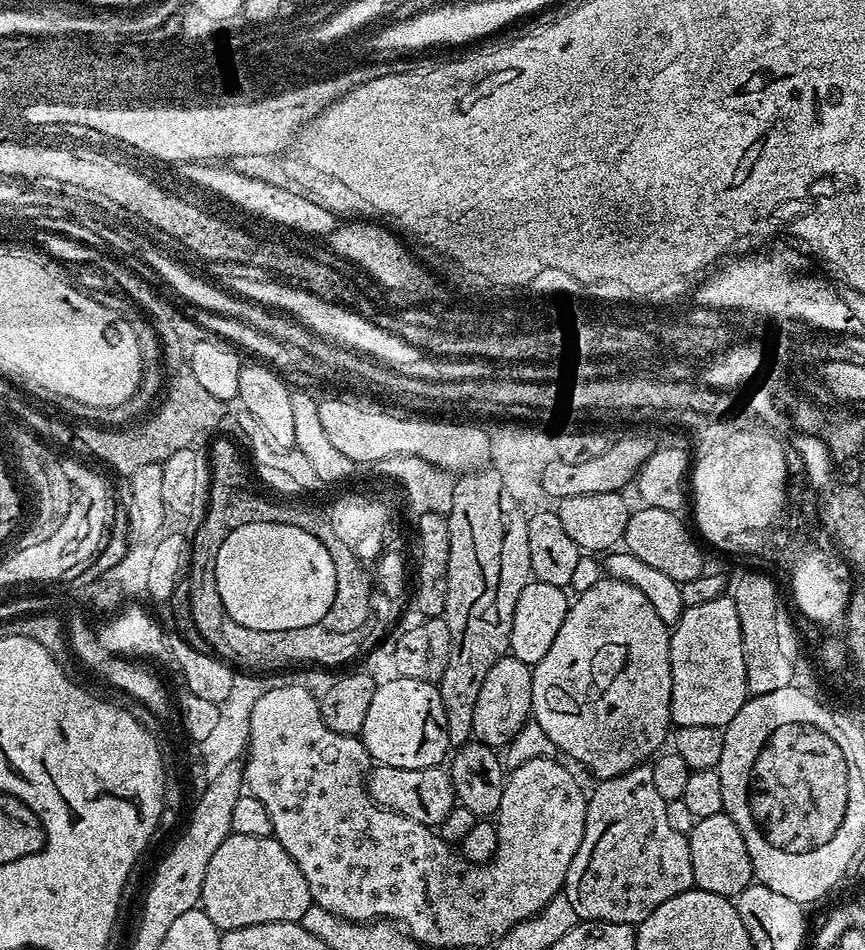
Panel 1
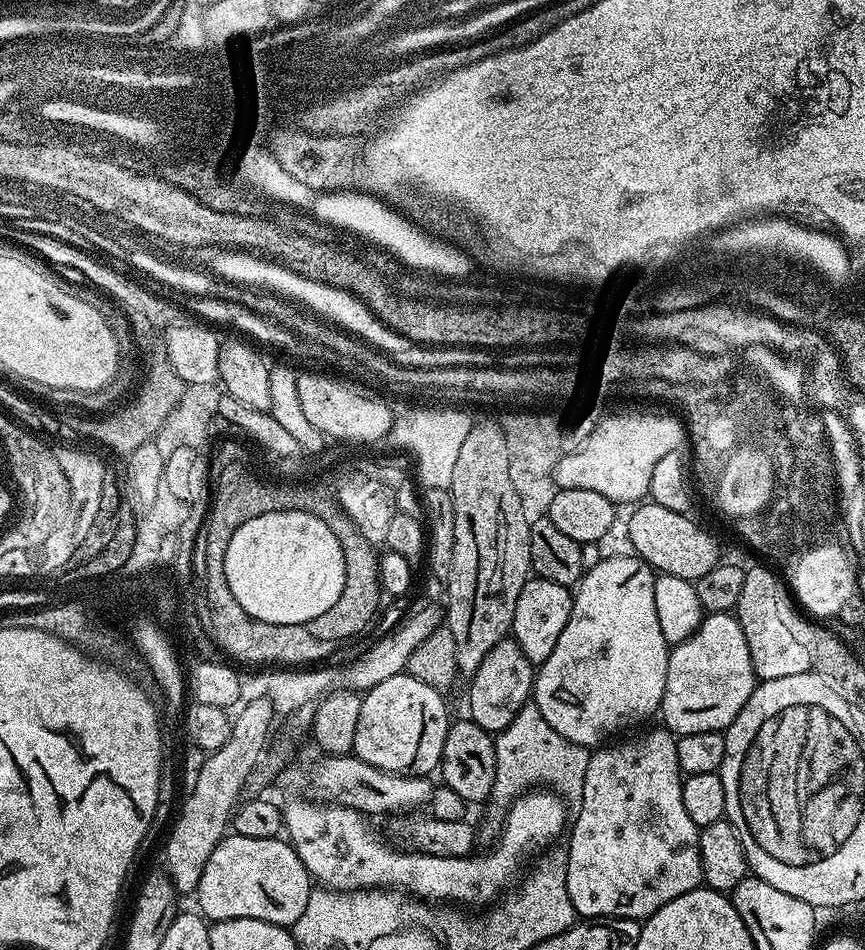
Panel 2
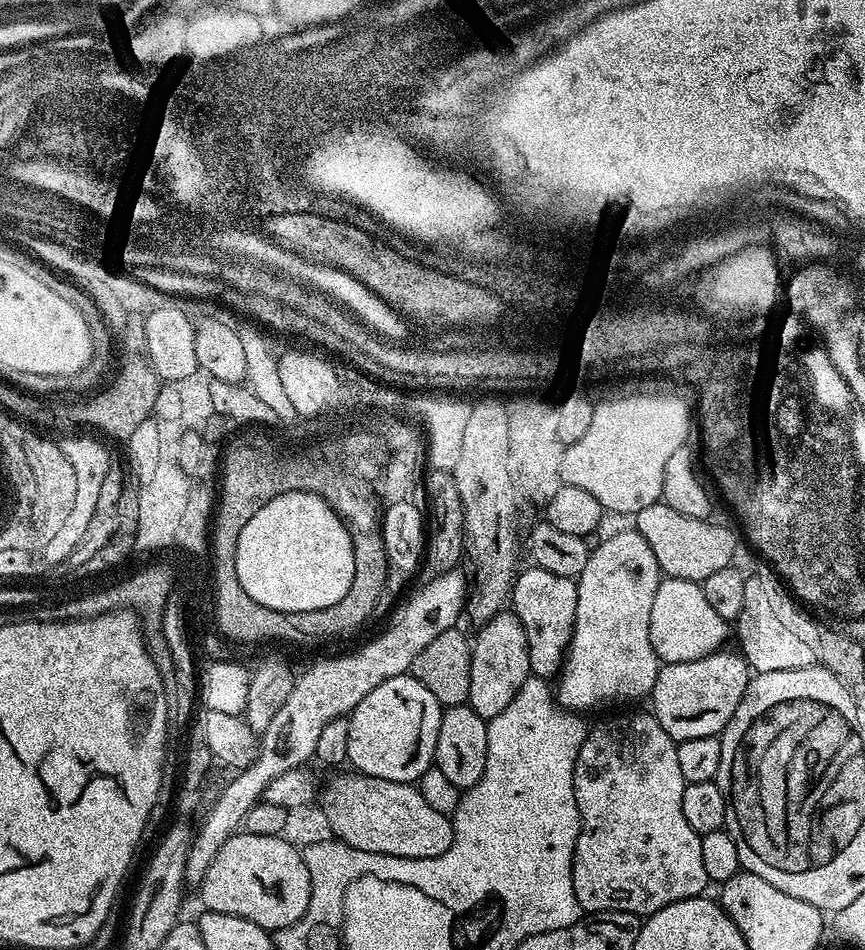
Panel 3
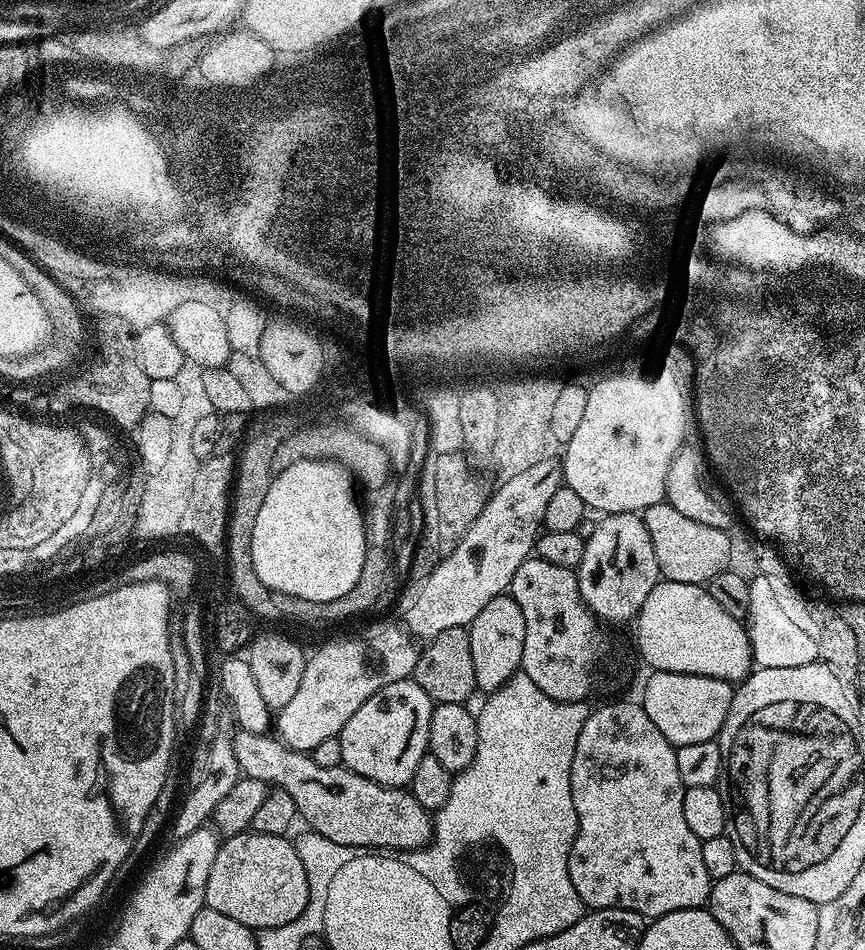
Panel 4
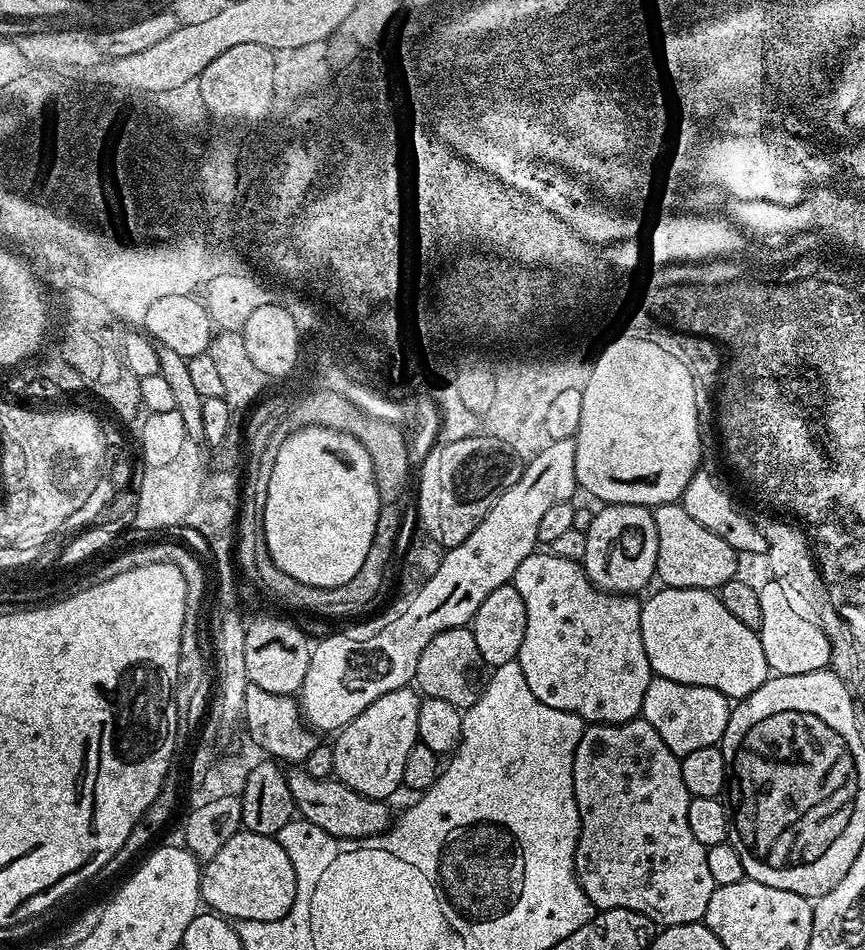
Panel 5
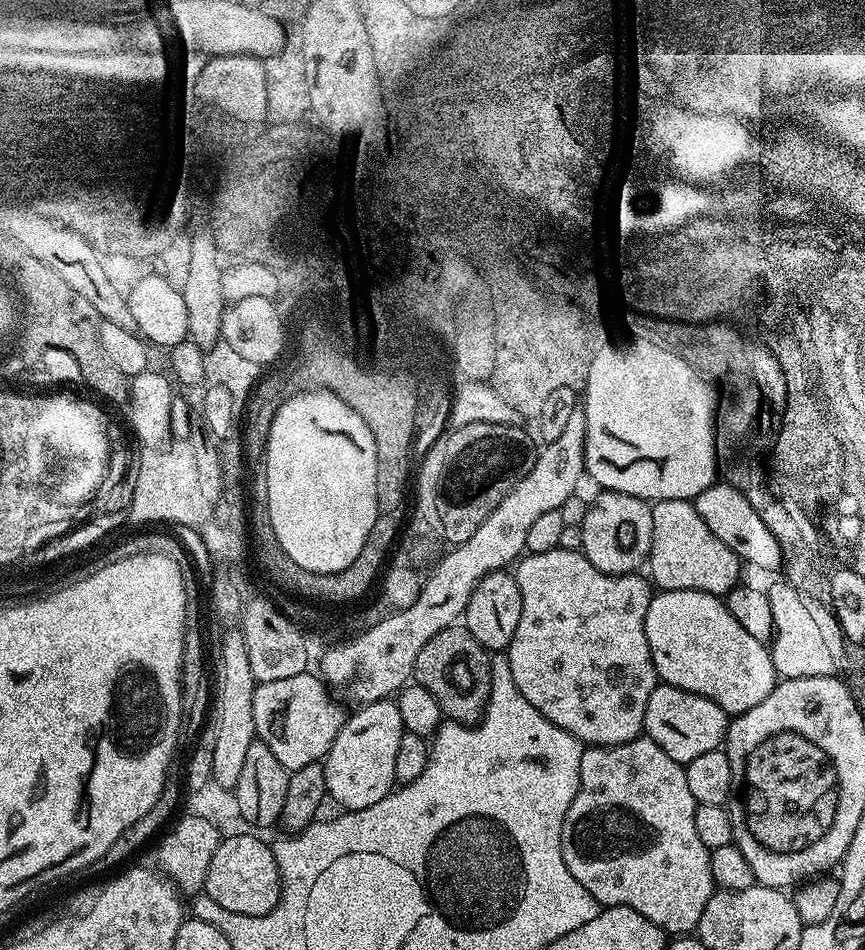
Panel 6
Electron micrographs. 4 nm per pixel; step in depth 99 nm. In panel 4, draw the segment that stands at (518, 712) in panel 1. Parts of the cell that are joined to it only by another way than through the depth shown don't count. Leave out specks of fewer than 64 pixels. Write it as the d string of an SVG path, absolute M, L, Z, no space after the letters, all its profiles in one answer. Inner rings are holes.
M511 594L490 598L474 617L466 631L470 638L470 654L474 657L476 687L487 694L501 688L515 672L521 671L522 646L526 642L526 618L522 618L522 606L514 602Z

